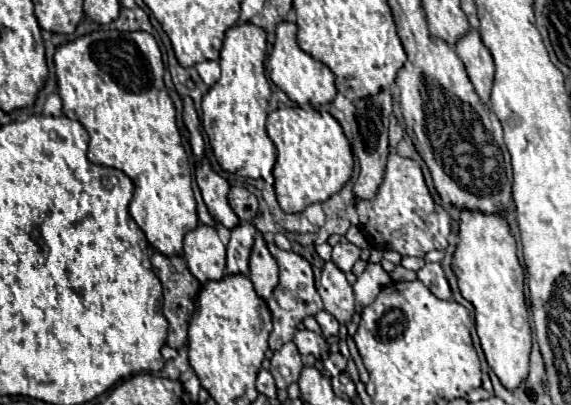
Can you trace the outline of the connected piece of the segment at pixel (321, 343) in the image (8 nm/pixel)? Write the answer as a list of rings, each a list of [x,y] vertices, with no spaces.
[[[309,329],[297,331],[293,343],[297,345],[297,349],[299,349],[301,355],[315,355],[315,357],[321,357],[321,353],[326,353],[327,341],[325,341],[319,333],[309,331]]]

